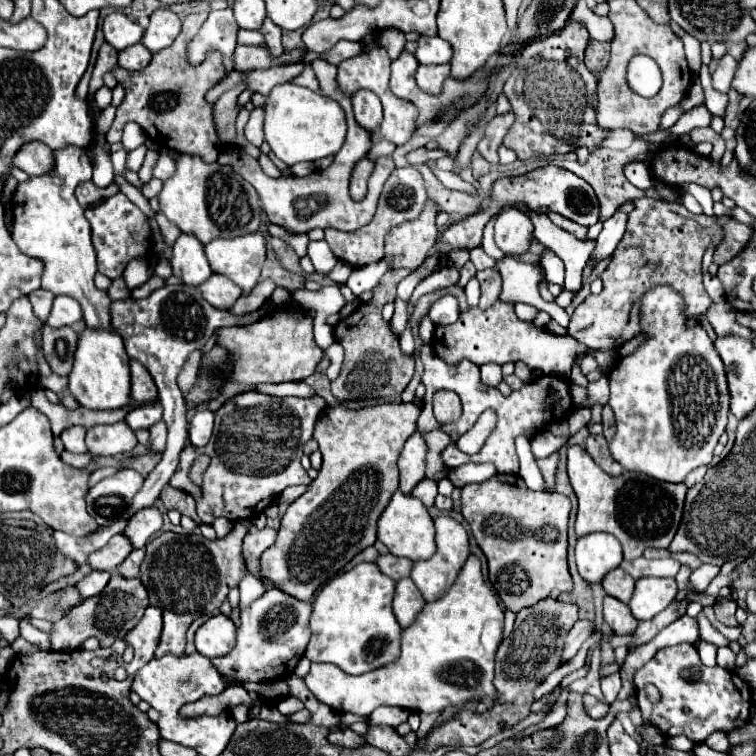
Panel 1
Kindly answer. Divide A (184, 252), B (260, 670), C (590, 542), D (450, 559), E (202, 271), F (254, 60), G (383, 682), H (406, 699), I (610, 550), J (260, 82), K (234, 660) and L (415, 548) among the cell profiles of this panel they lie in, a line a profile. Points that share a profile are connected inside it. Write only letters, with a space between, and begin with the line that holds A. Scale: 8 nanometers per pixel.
A E
B K
C I
D
F
G H
J
L

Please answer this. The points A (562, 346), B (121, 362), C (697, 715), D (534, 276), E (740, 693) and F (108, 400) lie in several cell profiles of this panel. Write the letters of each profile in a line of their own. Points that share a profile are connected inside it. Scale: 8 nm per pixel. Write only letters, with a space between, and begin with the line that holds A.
A
B F
C E
D

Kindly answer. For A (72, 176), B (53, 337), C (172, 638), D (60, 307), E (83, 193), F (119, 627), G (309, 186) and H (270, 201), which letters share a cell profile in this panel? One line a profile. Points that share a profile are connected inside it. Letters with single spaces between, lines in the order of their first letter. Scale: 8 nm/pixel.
A
B
C
D
E
F
G H

